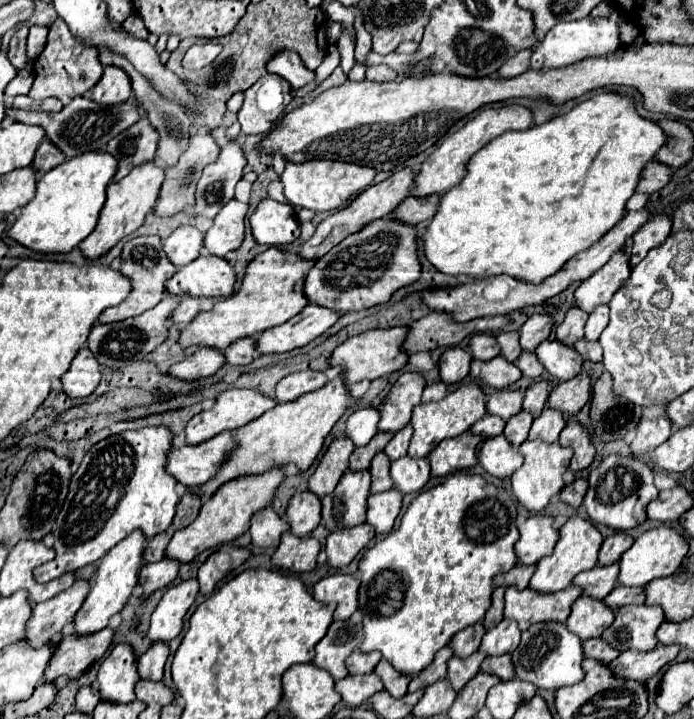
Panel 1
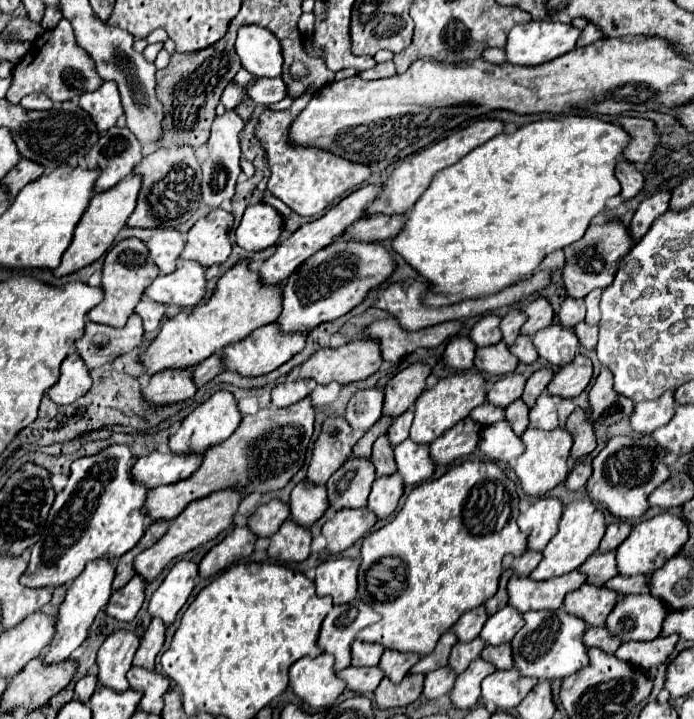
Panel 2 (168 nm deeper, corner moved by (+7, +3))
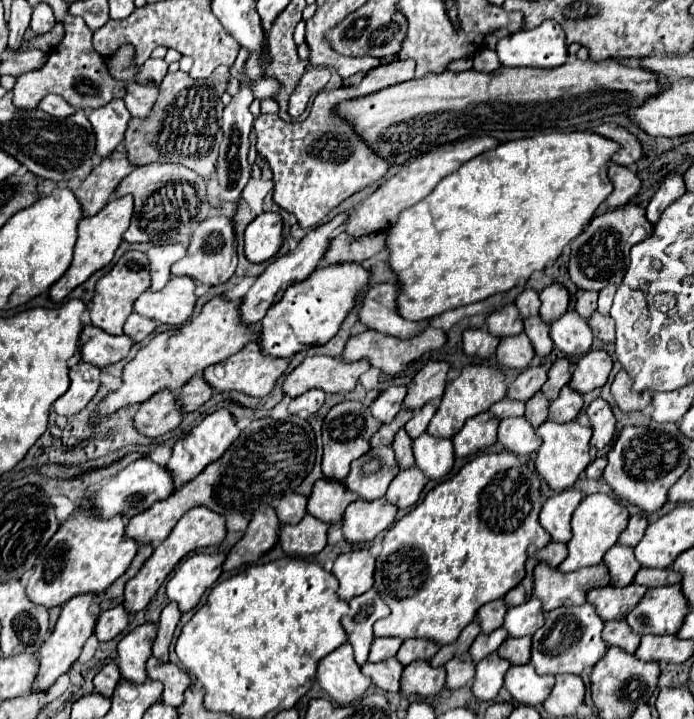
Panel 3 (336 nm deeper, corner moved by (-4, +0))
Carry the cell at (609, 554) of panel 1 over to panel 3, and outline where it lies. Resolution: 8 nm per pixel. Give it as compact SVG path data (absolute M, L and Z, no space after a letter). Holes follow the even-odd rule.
M633 515L631 519L629 519L629 525L627 525L627 529L623 531L623 535L619 537L619 543L625 543L625 545L629 545L629 547L635 547L639 541L641 541L641 537L645 535L645 529L647 529L647 517L643 517L643 515Z

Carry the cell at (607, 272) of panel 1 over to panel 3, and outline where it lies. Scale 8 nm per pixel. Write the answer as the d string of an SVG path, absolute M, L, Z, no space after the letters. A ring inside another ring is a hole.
M623 205L621 209L591 219L591 225L571 241L571 259L569 259L571 281L581 289L593 289L593 291L601 291L609 283L619 285L625 275L623 269L627 269L629 263L629 251L631 251L629 235L637 225L645 227L645 231L649 233L653 231L653 225L645 217L645 209L639 205Z

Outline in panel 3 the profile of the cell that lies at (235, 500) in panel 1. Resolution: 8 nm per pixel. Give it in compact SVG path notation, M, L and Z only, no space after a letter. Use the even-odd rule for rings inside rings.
M193 507L191 511L187 511L177 525L173 527L173 531L169 533L169 537L165 541L159 543L159 547L153 551L153 555L143 563L143 567L139 569L139 573L135 577L131 577L125 585L125 601L123 607L127 613L135 615L137 611L145 609L149 605L149 601L153 599L153 595L157 593L157 589L161 587L161 583L165 581L165 577L173 571L173 567L191 551L195 551L197 547L209 547L209 545L219 545L225 539L225 517L219 513L213 513L207 507Z

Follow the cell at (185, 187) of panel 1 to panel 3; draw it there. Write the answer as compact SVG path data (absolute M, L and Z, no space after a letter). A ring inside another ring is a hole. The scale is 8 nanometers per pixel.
M149 163L135 167L131 175L127 175L119 187L115 189L115 197L131 195L133 197L133 217L129 229L123 233L123 241L127 243L175 243L183 241L197 223L201 223L209 213L207 203L207 183L199 179L191 169L177 163Z

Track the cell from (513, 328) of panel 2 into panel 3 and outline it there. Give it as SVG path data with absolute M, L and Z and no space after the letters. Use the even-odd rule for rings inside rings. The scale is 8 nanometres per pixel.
M525 289L517 299L515 299L515 305L519 307L521 311L521 317L527 319L531 315L539 315L539 307L541 307L541 301L539 301L539 293L535 289Z

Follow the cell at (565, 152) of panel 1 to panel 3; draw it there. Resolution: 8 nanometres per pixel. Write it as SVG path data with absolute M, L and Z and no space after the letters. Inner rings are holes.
M579 131L541 133L541 135L535 135L529 139L509 141L509 143L503 143L503 145L491 149L491 151L485 151L485 153L477 155L475 159L463 163L455 173L443 177L425 199L421 199L413 207L401 211L397 223L387 229L387 239L385 239L385 245L389 249L387 263L389 263L391 271L397 275L397 285L399 285L397 311L399 311L399 315L403 315L403 319L409 319L409 321L425 321L425 319L437 317L443 311L457 309L457 307L463 307L469 303L477 303L477 301L483 301L495 293L509 291L519 279L529 279L529 275L533 271L541 271L549 261L555 261L561 255L563 247L569 245L571 239L583 231L583 225L587 225L593 219L597 207L611 193L611 181L607 177L607 163L617 149L619 149L617 143L613 143L601 135L595 135L595 133L579 133Z

